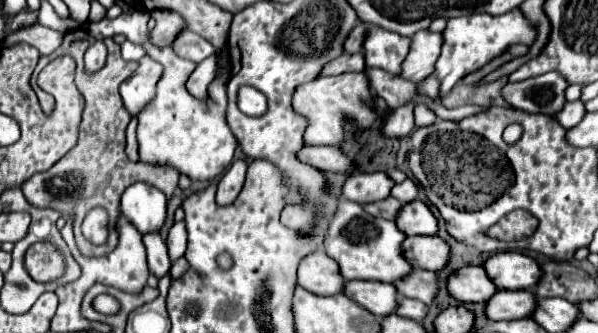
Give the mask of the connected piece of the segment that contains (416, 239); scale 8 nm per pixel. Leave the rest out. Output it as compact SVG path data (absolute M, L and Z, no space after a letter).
M407 236L403 242L403 250L407 260L415 264L415 268L423 270L443 270L449 264L451 248L439 236Z

